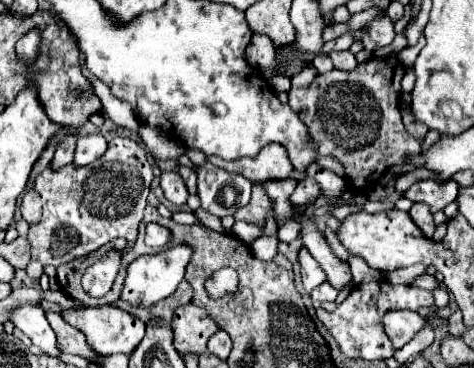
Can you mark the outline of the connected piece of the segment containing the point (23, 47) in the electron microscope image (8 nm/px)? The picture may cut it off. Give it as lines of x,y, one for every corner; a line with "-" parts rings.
31,30
31,32
27,32
27,34
17,42
17,54
19,54
19,58
25,60
25,62
33,62
35,56
37,56
39,42
41,42
41,34
39,34
39,30

